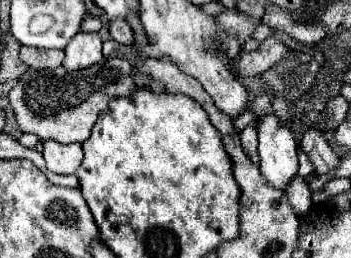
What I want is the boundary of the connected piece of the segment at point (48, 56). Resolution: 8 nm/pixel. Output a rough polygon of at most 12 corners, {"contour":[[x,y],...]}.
{"contour":[[22,46],[20,60],[30,68],[58,68],[64,50]]}

